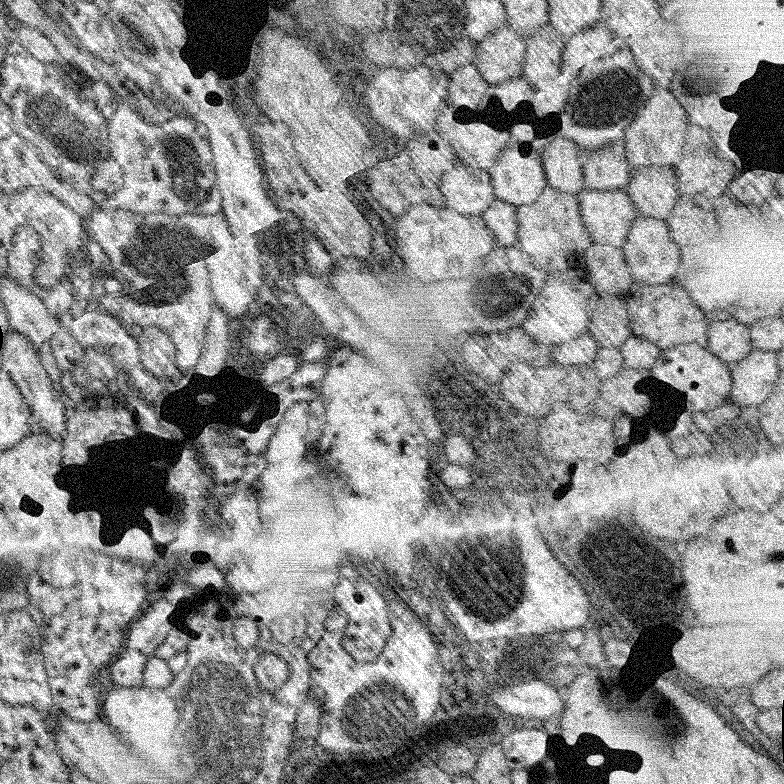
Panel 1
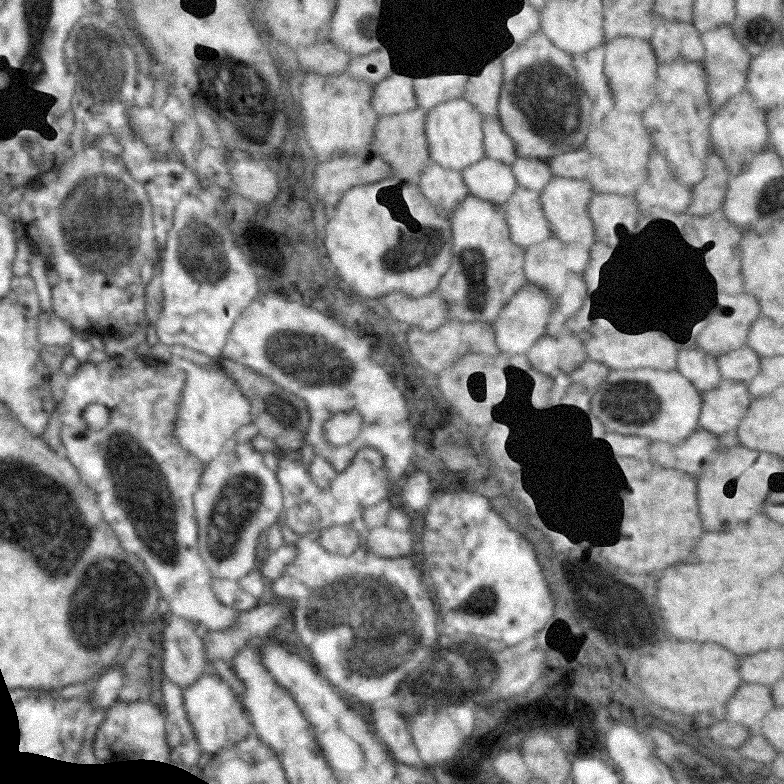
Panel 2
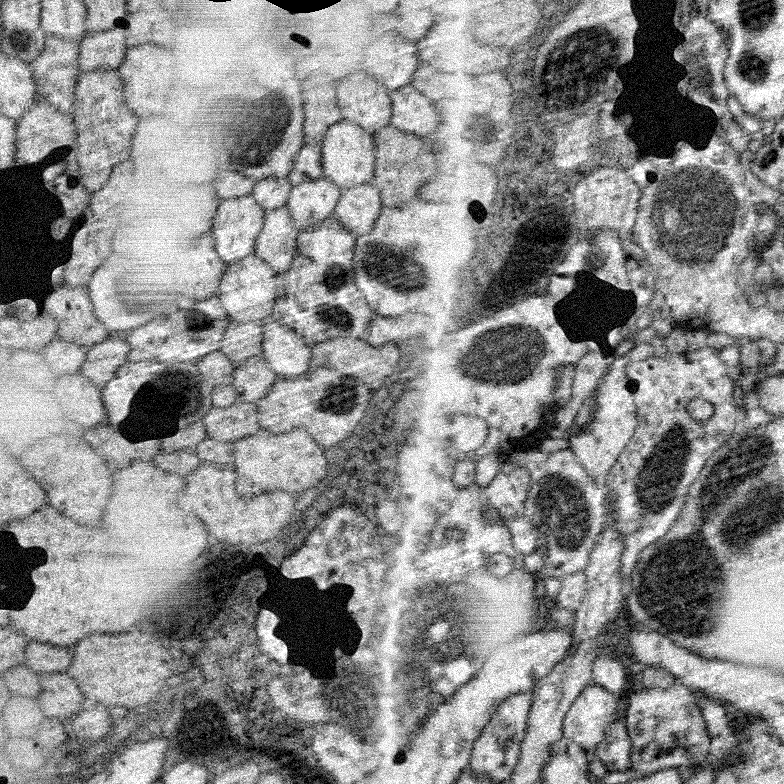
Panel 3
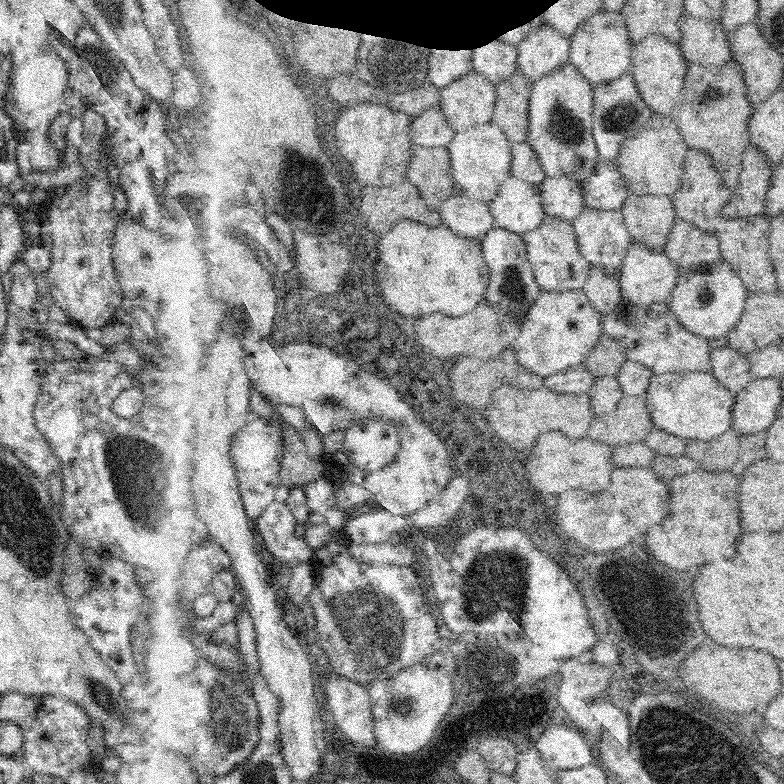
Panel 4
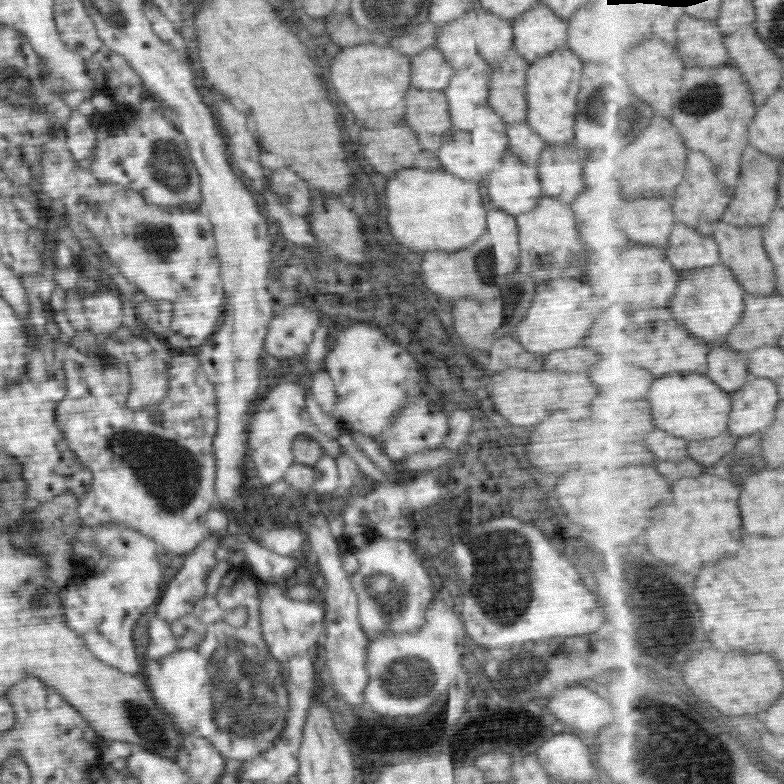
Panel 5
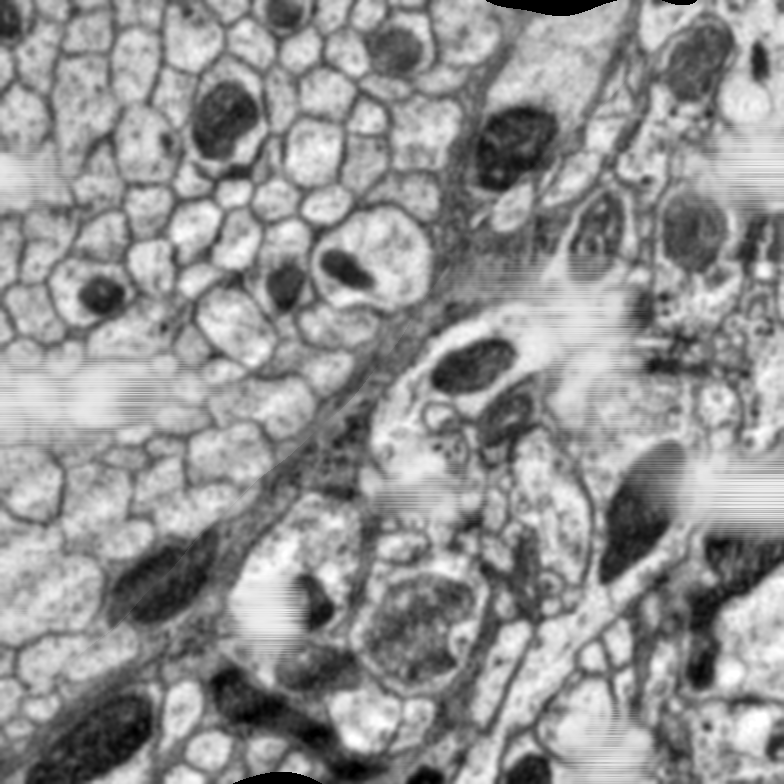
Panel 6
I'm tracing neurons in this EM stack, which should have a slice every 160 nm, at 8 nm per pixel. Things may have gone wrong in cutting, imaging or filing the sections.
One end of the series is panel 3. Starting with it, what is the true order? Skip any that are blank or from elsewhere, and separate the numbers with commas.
3, 2, 6, 4, 5, 1

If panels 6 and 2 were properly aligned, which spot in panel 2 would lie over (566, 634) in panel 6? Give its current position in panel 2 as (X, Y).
(228, 630)

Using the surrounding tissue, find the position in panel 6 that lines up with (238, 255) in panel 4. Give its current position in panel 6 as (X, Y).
(564, 221)

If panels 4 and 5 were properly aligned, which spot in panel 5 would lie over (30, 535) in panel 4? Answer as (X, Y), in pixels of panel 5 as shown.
(42, 528)

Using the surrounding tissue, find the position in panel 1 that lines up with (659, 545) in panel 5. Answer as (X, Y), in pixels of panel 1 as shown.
(634, 523)

